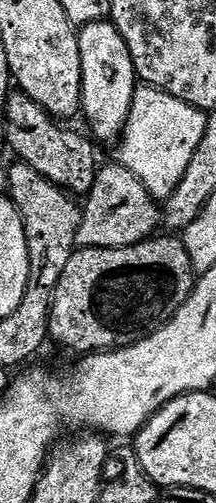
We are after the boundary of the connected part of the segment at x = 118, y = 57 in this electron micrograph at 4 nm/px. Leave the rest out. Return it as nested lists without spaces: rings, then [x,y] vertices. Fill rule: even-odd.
[[[110,20],[94,22],[79,30],[81,48],[81,92],[83,93],[82,117],[91,125],[90,133],[96,143],[118,143],[129,120],[131,105],[137,89],[135,65],[129,48]]]

